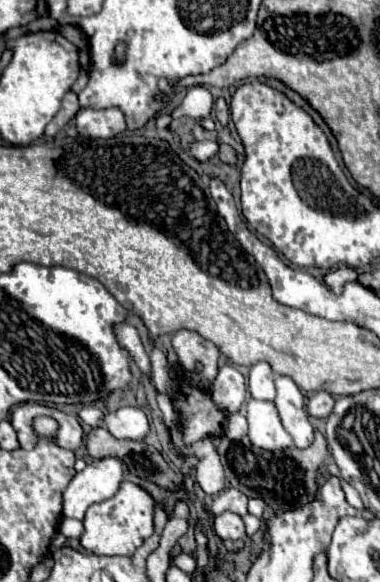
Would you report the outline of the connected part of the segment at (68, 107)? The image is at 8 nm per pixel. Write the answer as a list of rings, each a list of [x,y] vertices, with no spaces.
[[[67,92],[63,96],[63,104],[61,104],[61,110],[53,116],[53,120],[47,124],[45,128],[45,136],[55,136],[71,118],[75,118],[79,110],[79,100],[77,100],[77,94],[73,92]]]

